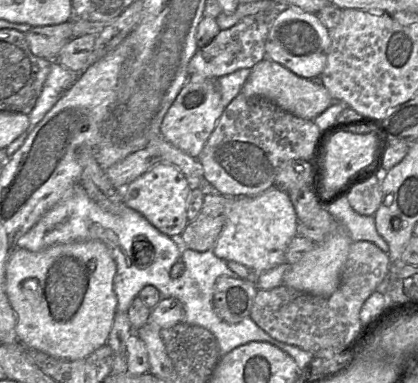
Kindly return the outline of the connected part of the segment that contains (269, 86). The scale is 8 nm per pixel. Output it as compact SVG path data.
M263 59L251 69L241 93L248 97L265 98L282 110L308 120L313 120L334 102L339 102L332 98L323 84L300 77L281 64L268 59Z

